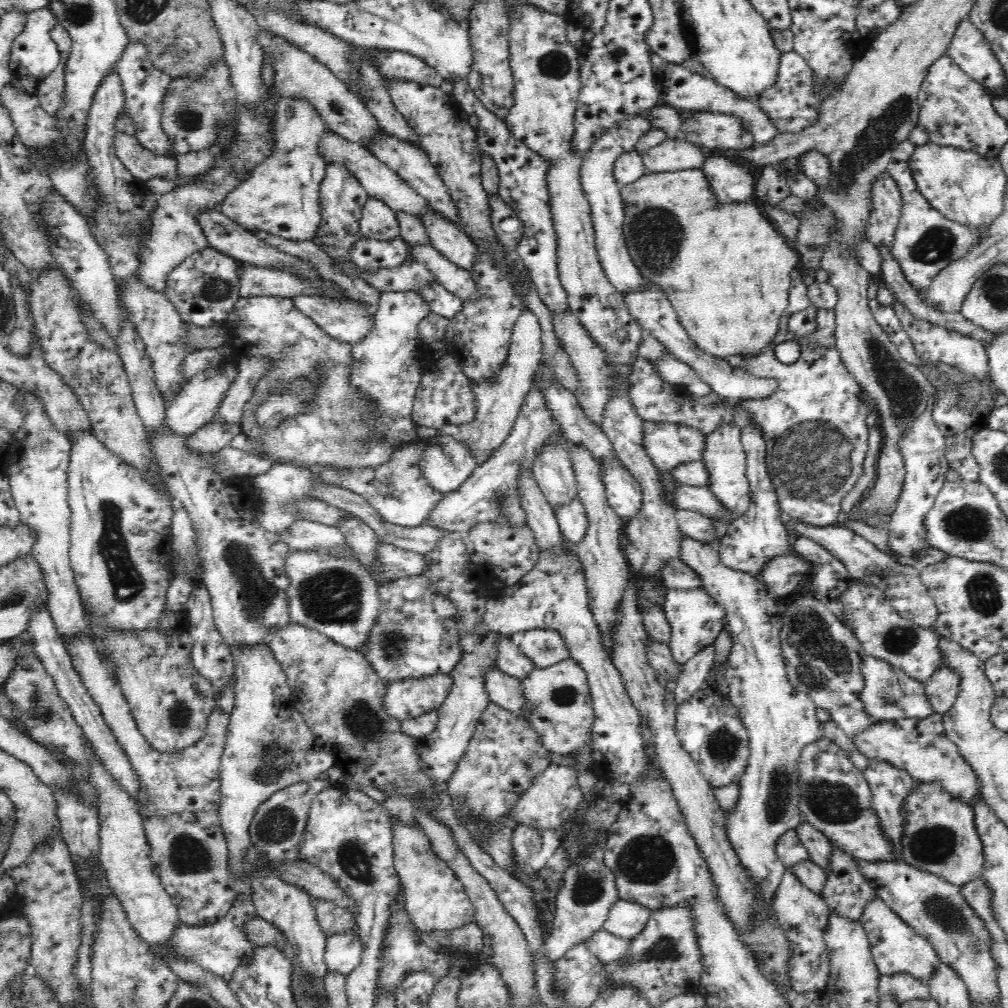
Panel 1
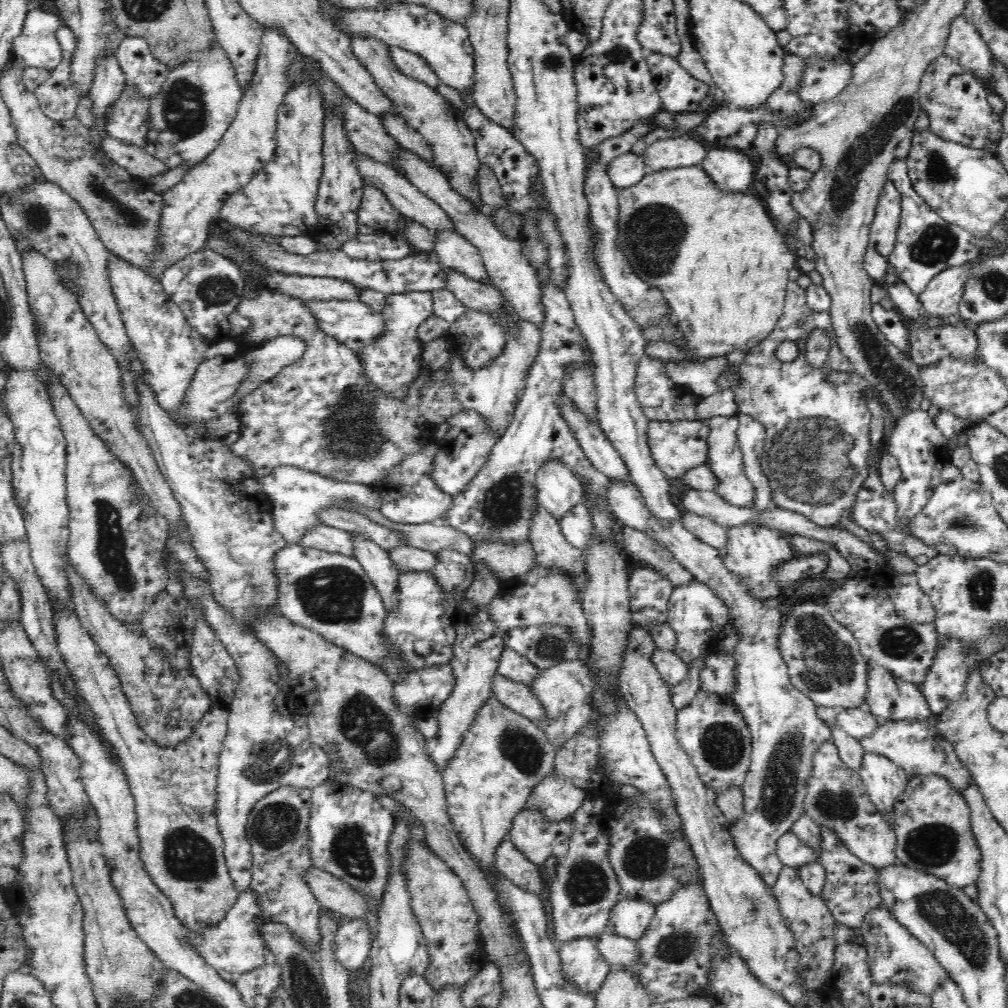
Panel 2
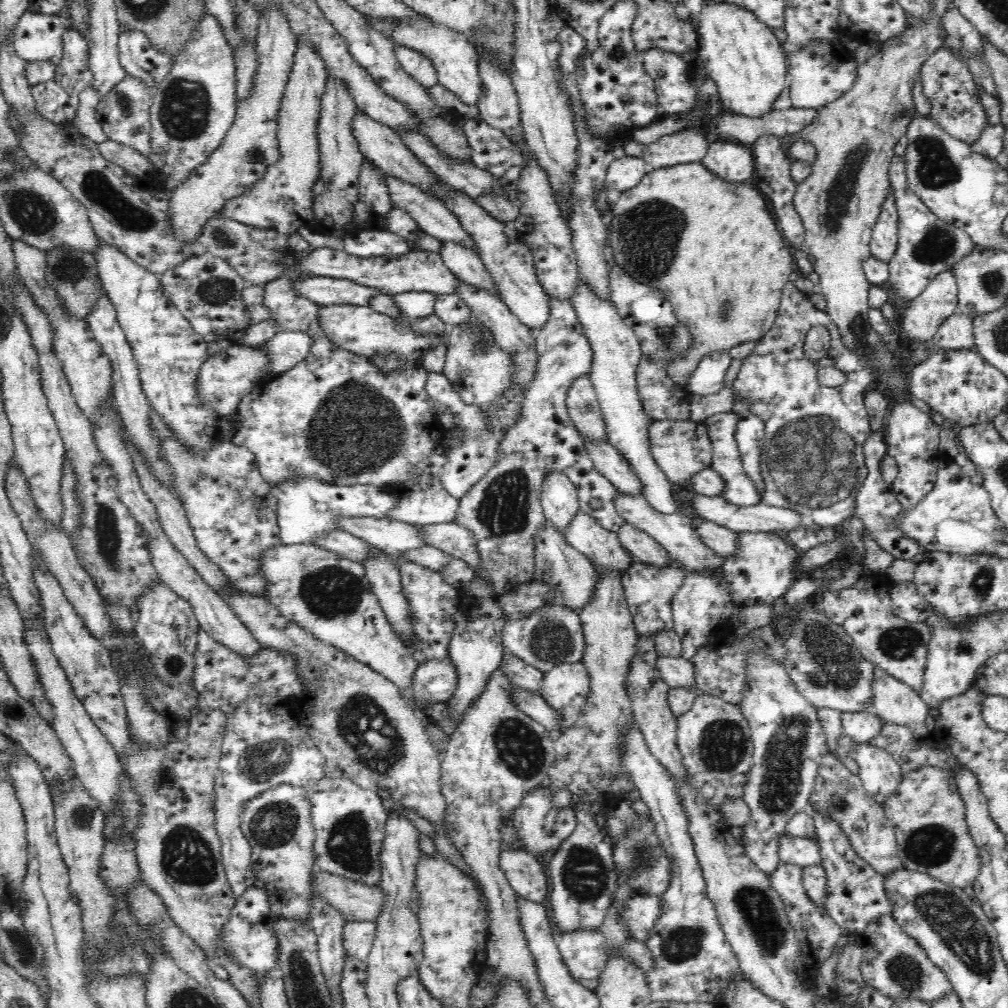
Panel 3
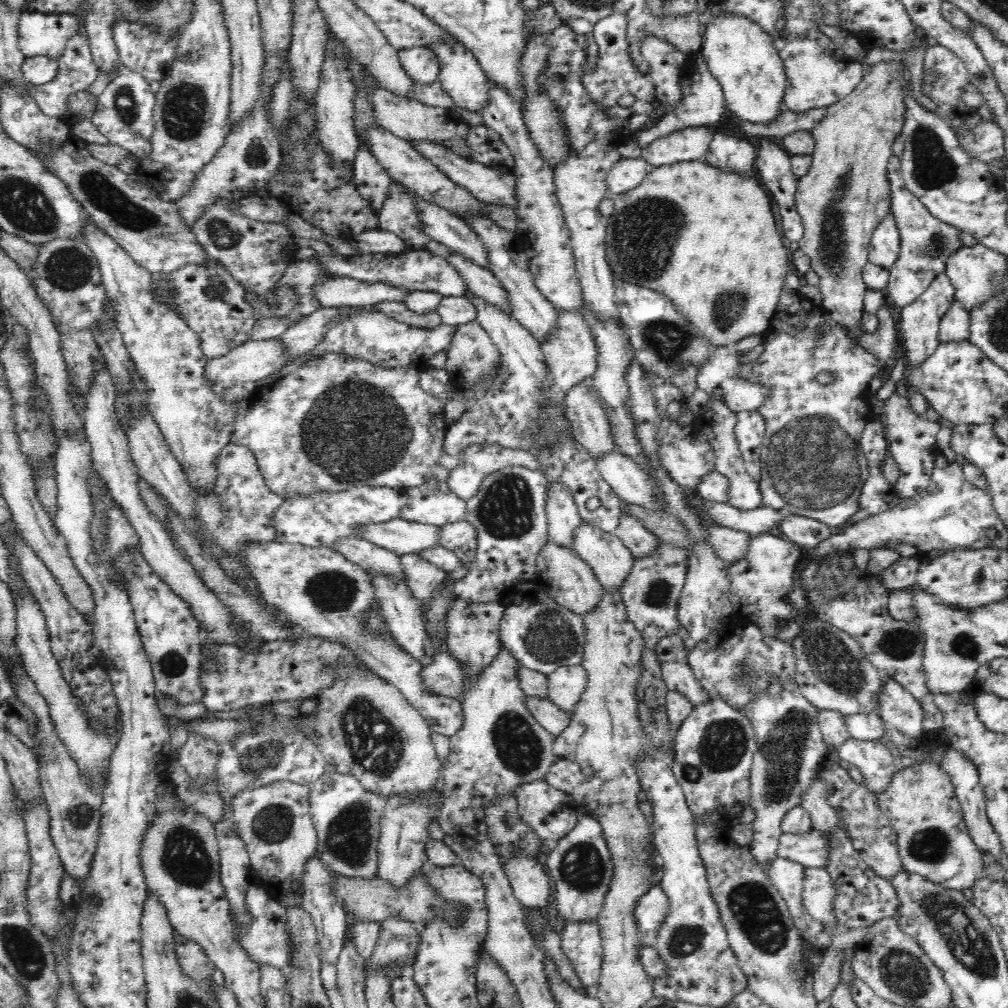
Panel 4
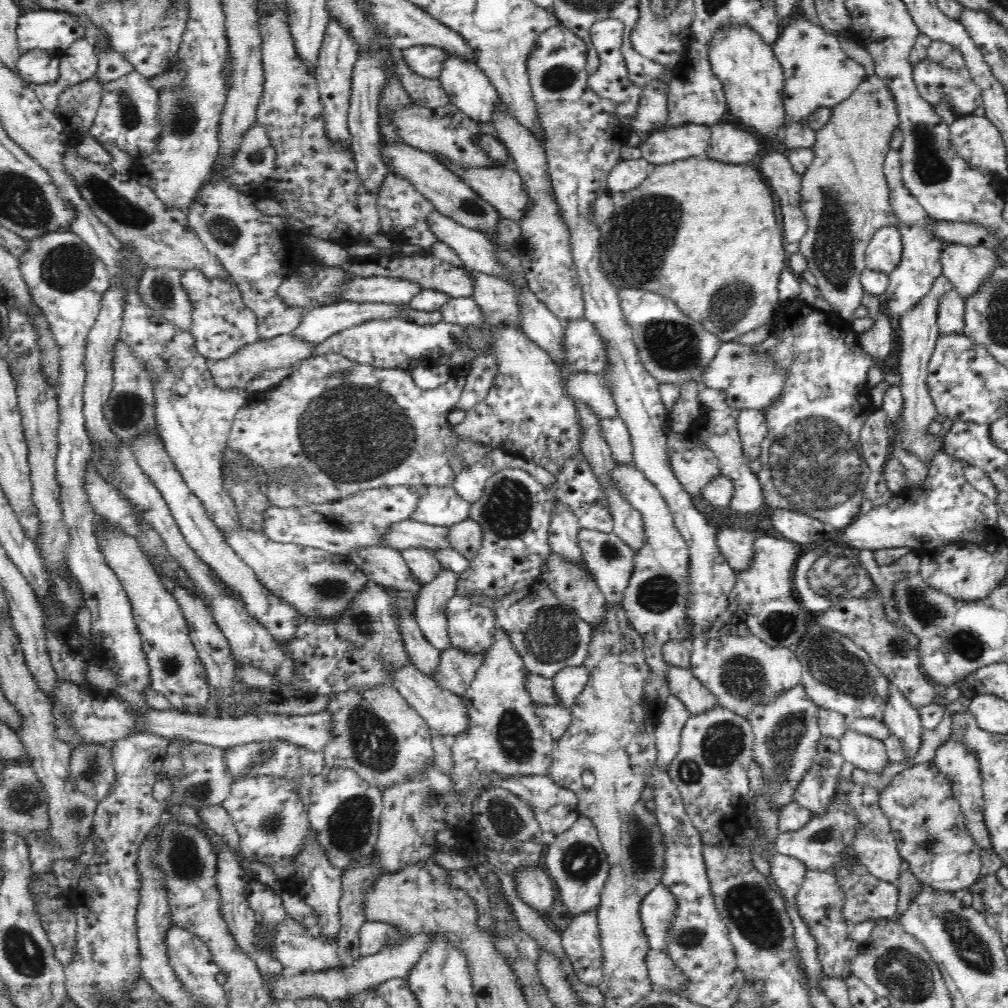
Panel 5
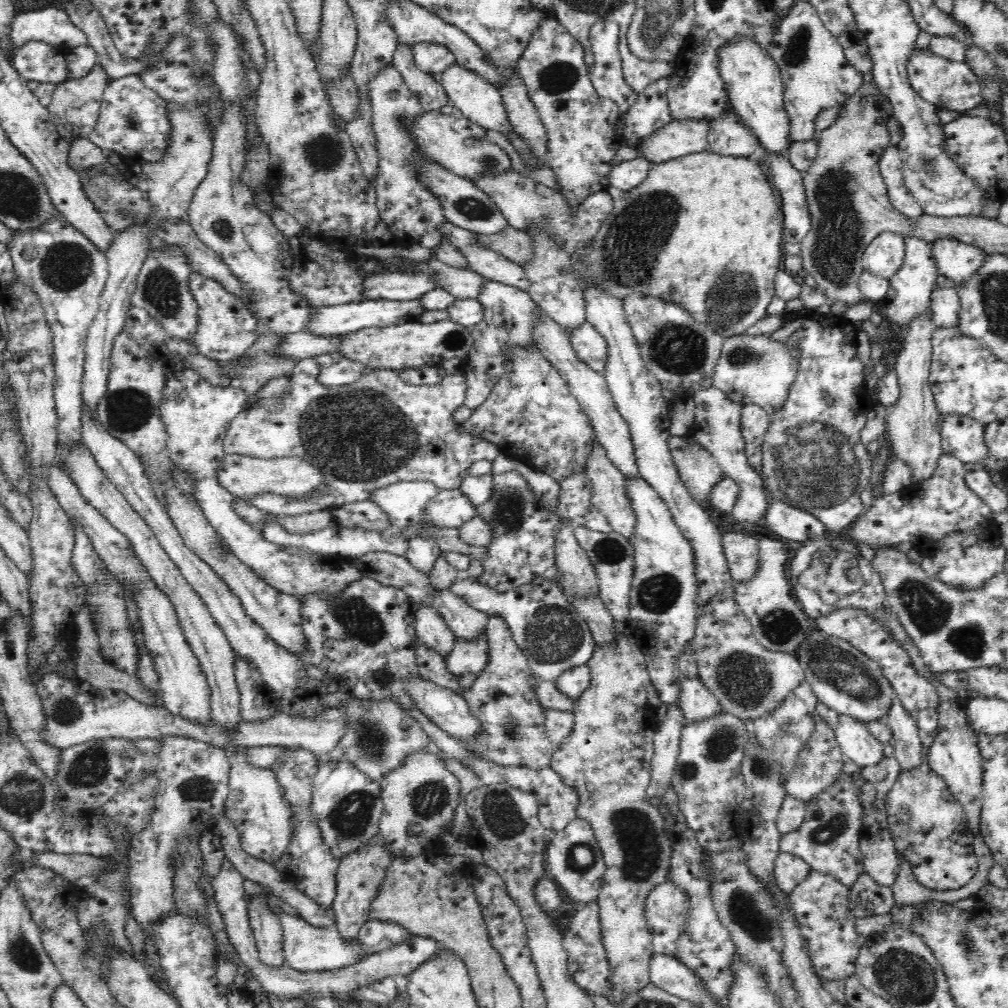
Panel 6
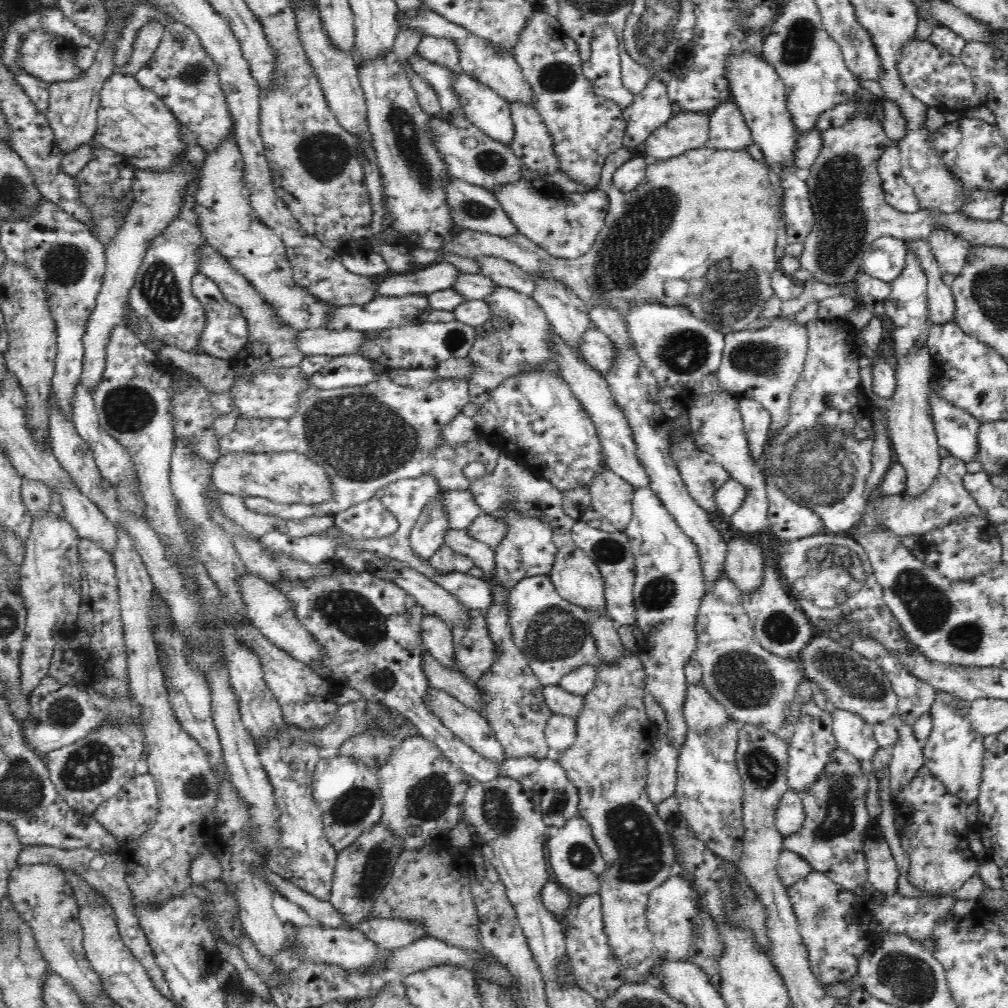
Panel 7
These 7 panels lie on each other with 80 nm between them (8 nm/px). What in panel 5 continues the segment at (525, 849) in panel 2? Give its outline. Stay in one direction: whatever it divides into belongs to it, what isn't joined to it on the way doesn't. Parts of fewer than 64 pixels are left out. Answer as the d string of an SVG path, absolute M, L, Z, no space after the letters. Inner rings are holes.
M548 773L530 776L514 775L505 779L498 777L491 784L495 784L498 789L513 792L520 799L528 801L543 833L551 832L557 835L566 832L566 830L570 830L574 826L580 816L577 809L579 800L574 791L554 783L554 779Z

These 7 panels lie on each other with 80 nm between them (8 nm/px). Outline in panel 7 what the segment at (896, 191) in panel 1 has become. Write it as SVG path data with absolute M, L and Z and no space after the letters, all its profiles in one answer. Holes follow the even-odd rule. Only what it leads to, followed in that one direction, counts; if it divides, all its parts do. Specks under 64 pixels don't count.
M892 236L877 239L863 254L861 272L891 284L904 271L907 252L905 240Z

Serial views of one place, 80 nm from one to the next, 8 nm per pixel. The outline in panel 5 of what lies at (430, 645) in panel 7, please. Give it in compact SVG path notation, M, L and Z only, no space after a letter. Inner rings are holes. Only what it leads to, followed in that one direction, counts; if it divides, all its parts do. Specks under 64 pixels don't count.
M442 567L431 583L417 596L415 619L426 640L439 651L451 648L446 605L457 590L459 574Z

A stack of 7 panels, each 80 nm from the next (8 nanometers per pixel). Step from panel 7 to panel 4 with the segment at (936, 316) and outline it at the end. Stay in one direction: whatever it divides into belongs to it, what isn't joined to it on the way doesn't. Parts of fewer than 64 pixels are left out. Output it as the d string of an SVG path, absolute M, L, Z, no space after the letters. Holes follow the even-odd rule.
M958 299L951 302L950 308L942 316L939 326L940 342L962 342L970 340L970 313Z

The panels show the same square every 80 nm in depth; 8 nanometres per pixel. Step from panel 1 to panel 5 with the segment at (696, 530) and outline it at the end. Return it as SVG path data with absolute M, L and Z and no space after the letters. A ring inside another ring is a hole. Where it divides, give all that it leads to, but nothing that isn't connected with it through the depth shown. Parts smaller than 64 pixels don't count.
M726 526L716 534L718 549L735 573L750 568L750 562L754 560L754 542L757 534L748 530L750 529Z

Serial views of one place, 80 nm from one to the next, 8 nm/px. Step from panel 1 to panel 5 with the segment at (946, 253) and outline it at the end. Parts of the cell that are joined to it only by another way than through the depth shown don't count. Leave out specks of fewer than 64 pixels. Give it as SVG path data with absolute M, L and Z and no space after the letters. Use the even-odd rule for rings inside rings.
M892 148L888 151L883 171L890 189L889 204L893 206L895 216L898 218L898 230L903 245L900 265L889 275L889 285L882 296L884 306L888 310L888 317L892 323L896 324L899 318L902 318L906 312L910 312L914 306L920 303L920 300L930 292L934 282L943 275L940 255L944 248L952 246L952 243L942 241L938 237L934 237L934 233L928 231L930 223L937 220L930 218L923 206L916 201L916 198L910 194L903 183L900 151Z

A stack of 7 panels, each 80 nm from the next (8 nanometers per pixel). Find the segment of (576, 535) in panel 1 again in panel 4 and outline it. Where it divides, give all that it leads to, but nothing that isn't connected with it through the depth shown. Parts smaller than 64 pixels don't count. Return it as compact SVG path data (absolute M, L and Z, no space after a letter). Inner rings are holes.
M582 521L580 526L576 528L576 532L574 532L572 548L592 568L605 592L621 590L626 576L630 574L635 558L631 550L626 547L615 533L604 532L601 528Z

